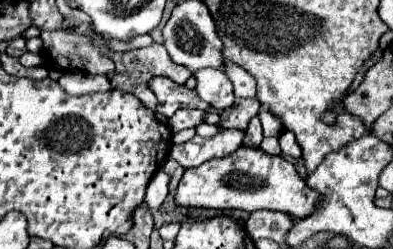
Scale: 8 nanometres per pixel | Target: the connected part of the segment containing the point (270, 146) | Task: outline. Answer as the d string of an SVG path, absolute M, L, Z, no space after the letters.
M272 136L272 137L265 137L263 138L260 148L270 154L270 155L280 155L280 145L279 145L279 137L278 136Z

